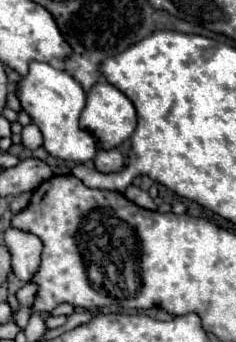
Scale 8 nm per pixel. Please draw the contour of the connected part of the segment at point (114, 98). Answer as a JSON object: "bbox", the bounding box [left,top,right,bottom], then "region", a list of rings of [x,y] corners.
{"bbox":[80,82,136,150],"region":[[[98,82],[88,92],[86,108],[80,114],[80,128],[82,130],[88,130],[98,140],[98,146],[100,148],[104,148],[104,150],[118,148],[136,130],[136,110],[134,110],[134,104],[118,88],[114,88],[112,84]]]}

